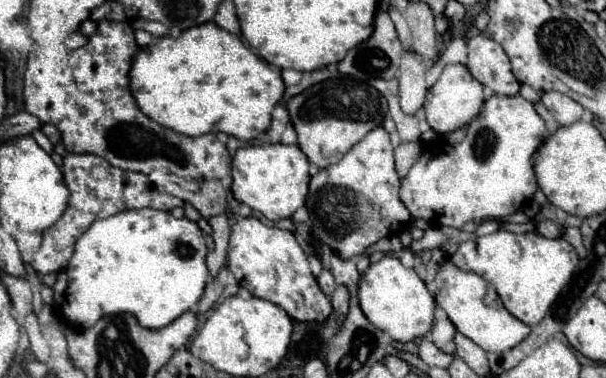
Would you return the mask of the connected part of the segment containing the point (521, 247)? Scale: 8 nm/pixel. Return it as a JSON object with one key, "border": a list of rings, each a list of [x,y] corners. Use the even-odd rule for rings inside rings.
{"border":[[[496,231],[484,237],[472,237],[458,247],[450,257],[458,269],[468,269],[490,281],[504,307],[522,323],[536,325],[550,305],[556,301],[560,291],[568,287],[577,271],[579,257],[566,239],[546,239],[534,233],[516,235],[510,231]]]}

